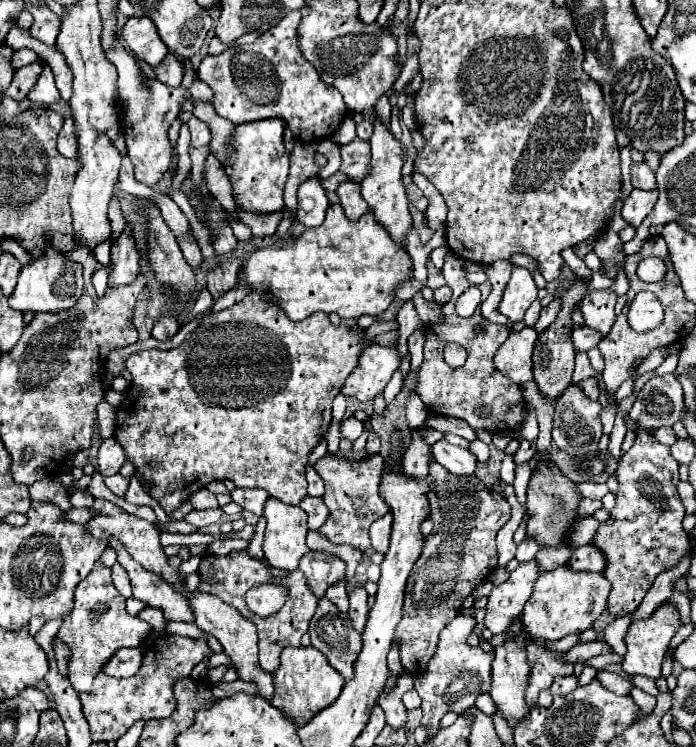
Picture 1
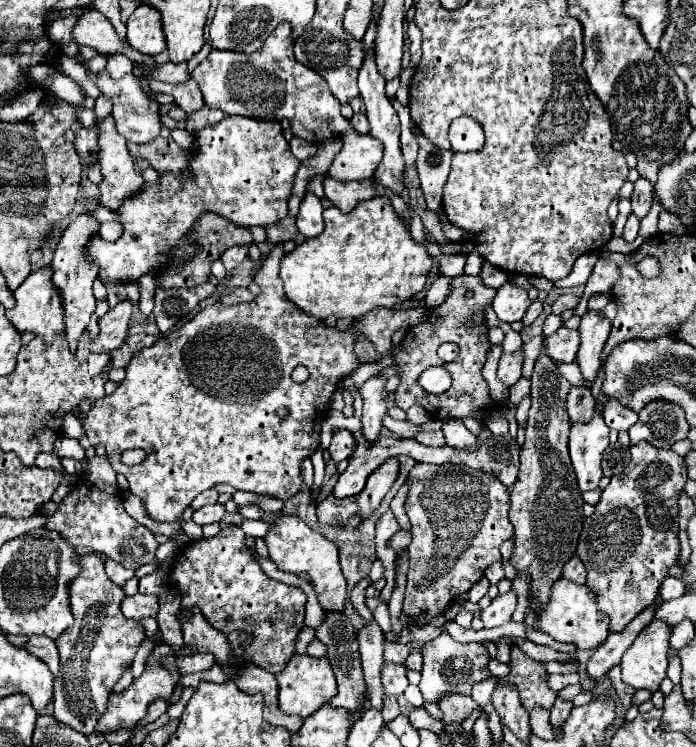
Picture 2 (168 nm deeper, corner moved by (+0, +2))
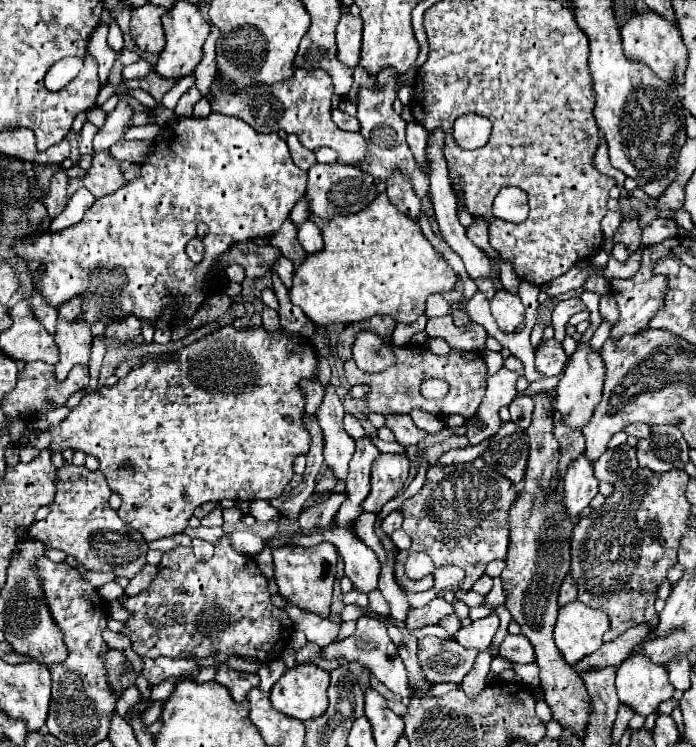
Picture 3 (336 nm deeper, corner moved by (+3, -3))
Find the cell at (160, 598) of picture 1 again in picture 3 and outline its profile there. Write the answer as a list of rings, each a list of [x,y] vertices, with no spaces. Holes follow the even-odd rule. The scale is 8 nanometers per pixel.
[[[217,661],[215,665],[215,681],[225,685],[237,701],[245,701],[249,689],[259,685],[259,675],[257,673],[245,673],[245,671],[235,671],[229,669],[225,661]]]

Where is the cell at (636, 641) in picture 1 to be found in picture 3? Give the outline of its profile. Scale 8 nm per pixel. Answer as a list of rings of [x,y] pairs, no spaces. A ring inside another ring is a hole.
[[[643,653],[627,657],[617,669],[619,701],[629,705],[635,713],[651,715],[661,701],[671,699],[673,691],[667,667],[653,663]]]

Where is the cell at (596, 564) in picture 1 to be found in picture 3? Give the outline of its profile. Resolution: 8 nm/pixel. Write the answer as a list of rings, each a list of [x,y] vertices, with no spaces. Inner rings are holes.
[[[567,575],[559,591],[559,603],[565,605],[569,601],[575,601],[575,597],[577,597],[577,581],[573,581],[573,577]]]

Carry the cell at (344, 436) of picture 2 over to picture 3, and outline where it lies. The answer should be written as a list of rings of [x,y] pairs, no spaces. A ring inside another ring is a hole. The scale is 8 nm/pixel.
[[[327,469],[325,473],[323,473],[323,477],[321,477],[321,481],[317,483],[317,487],[315,487],[315,493],[319,493],[319,491],[325,491],[325,489],[333,489],[337,485],[337,477],[333,475],[333,469]]]

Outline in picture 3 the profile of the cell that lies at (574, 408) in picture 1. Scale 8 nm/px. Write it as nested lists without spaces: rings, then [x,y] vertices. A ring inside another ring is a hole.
[[[581,453],[581,457],[577,457],[573,465],[569,465],[563,477],[563,501],[567,513],[579,515],[597,495],[597,485],[599,481],[593,473],[593,461],[589,461],[585,453]]]

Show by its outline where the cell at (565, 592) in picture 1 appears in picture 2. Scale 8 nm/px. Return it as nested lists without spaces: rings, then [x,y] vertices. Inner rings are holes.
[[[560,578],[552,586],[550,604],[546,606],[546,610],[542,610],[538,614],[538,618],[534,620],[532,626],[540,632],[550,634],[556,642],[574,644],[578,650],[592,650],[592,648],[600,646],[606,640],[608,622],[610,622],[608,616],[598,610],[592,592],[584,584],[580,586],[580,584],[574,584],[574,582],[568,582],[568,580]]]

